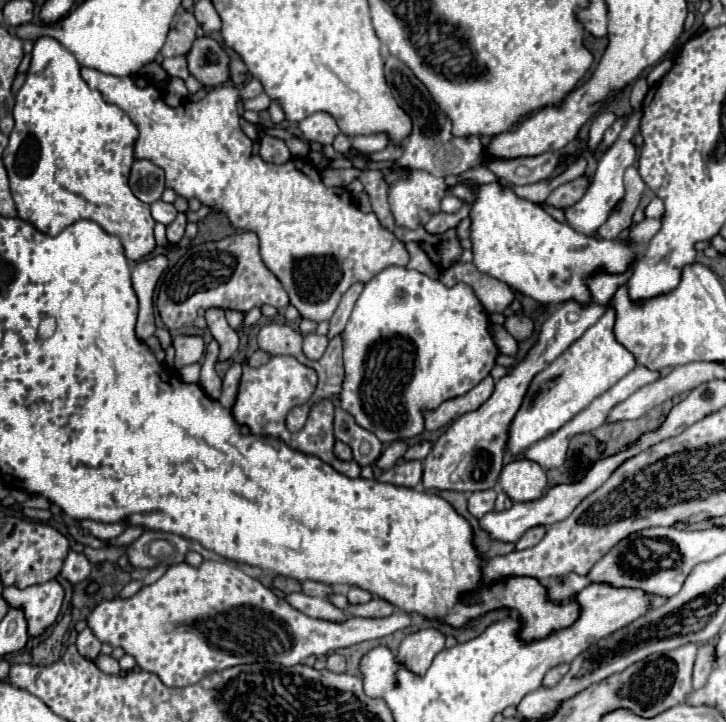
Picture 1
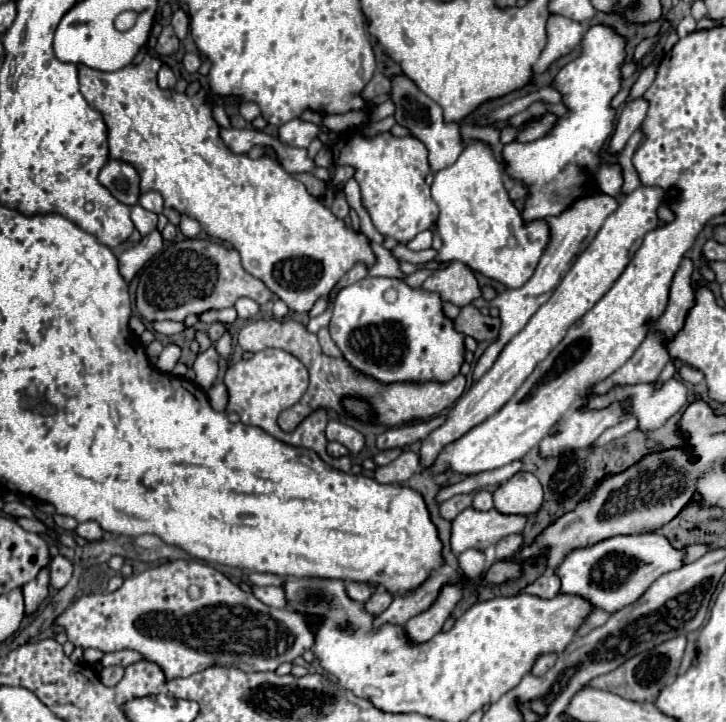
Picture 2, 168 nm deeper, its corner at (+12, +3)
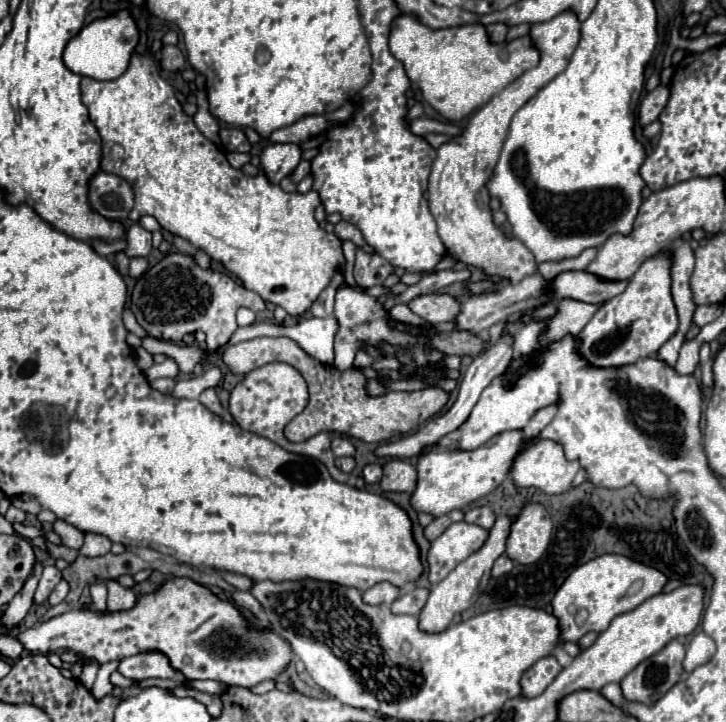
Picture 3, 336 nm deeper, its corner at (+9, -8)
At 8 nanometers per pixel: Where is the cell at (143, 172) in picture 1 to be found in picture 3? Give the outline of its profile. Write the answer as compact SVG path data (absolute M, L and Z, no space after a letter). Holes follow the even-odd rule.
M99 171L89 183L89 201L91 207L103 217L123 221L133 209L135 193L123 177Z

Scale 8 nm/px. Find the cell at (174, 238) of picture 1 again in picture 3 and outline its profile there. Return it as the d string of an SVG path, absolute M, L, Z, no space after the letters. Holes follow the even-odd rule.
M135 257L135 259L131 259L131 263L129 263L129 275L131 277L141 277L145 271L147 271L147 259L143 259L143 257Z

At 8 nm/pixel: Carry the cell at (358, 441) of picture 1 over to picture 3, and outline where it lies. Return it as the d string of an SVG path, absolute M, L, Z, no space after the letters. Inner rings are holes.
M335 437L331 441L331 449L337 457L353 457L355 455L355 447L347 437Z

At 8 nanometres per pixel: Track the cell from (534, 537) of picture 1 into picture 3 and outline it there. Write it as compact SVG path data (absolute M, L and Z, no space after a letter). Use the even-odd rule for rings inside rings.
M503 553L503 555L495 561L495 565L493 565L493 577L507 575L511 569L513 569L513 559L507 559L507 553Z

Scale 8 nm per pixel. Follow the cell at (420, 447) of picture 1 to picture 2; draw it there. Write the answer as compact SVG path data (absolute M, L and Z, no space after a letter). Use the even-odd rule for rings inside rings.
M400 448L384 450L384 452L378 452L376 456L372 456L372 460L374 460L374 464L376 464L376 466L386 466L386 464L390 464L390 462L400 454L400 452L402 452Z

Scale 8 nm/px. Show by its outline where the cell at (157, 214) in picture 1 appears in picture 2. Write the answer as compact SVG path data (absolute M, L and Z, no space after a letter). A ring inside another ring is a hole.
M136 204L136 206L132 206L132 222L134 222L136 230L138 230L142 236L146 236L146 234L150 234L150 232L156 228L158 216L156 216L154 212L144 210L140 204Z

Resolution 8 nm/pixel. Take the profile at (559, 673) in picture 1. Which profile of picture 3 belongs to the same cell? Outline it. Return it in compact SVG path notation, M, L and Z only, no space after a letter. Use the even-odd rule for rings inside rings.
M553 655L539 659L531 669L525 671L525 675L521 677L521 687L523 687L523 695L525 697L535 697L541 695L545 691L545 687L557 677L557 673L561 671L561 665L557 663L557 659Z

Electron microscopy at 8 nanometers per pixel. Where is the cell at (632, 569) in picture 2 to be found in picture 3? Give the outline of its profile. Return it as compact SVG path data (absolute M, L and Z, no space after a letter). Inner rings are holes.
M607 553L579 565L569 573L551 601L553 615L559 617L561 639L579 641L589 631L605 631L613 617L631 611L645 599L661 593L665 583L667 575L663 575L663 571L659 571L657 567L647 567L645 563L635 563L625 555Z

